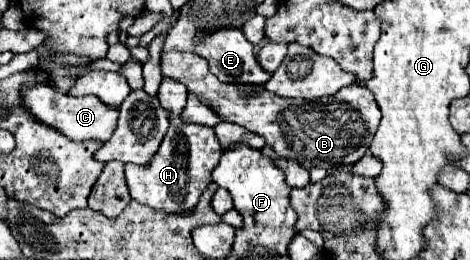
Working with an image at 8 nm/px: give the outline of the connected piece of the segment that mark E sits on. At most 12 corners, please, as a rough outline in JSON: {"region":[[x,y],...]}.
{"region":[[235,27],[201,33],[195,53],[223,83],[265,85],[269,73]]}

